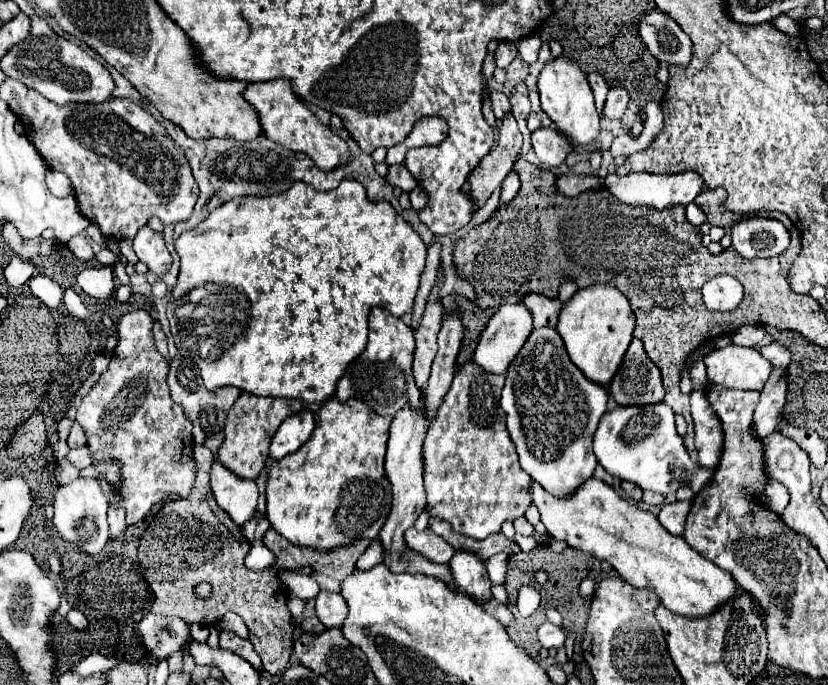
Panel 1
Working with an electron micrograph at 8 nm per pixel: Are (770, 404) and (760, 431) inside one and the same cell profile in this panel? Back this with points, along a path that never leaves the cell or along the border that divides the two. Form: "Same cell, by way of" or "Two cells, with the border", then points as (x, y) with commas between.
Same cell, by way of (766, 418)

